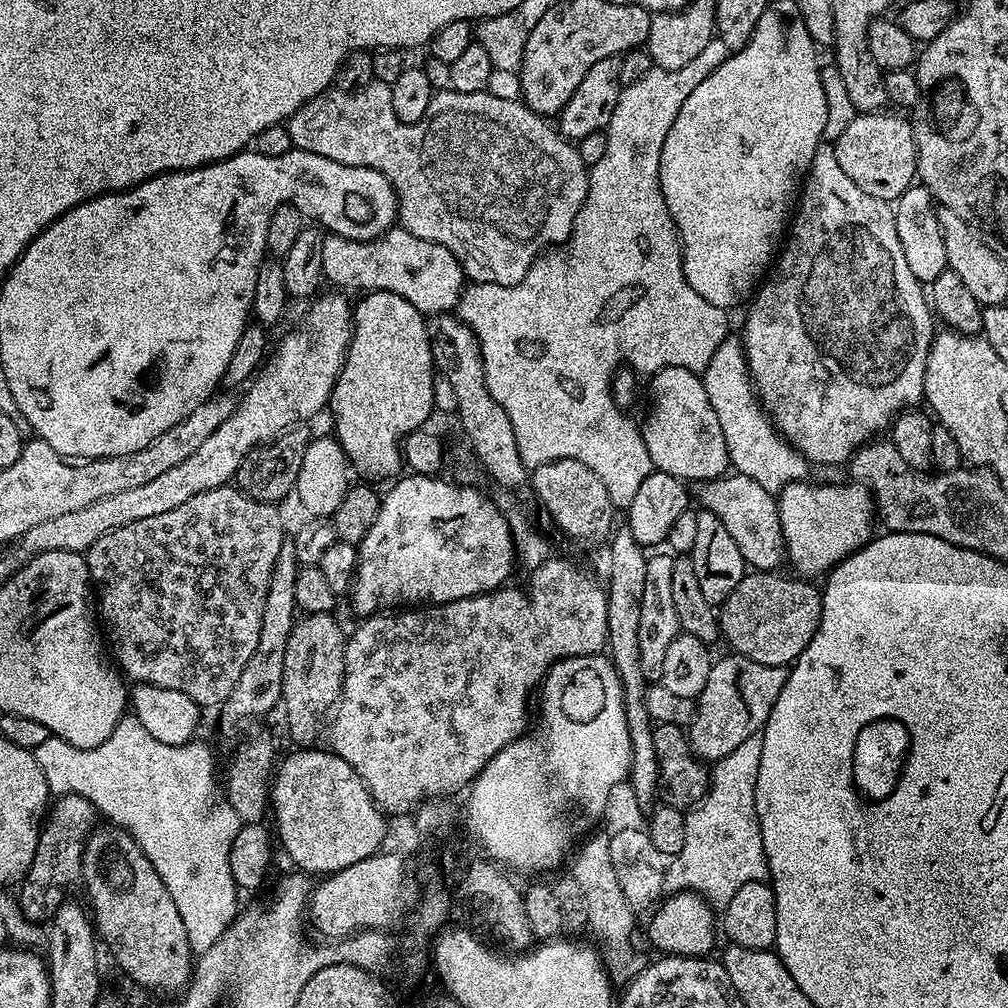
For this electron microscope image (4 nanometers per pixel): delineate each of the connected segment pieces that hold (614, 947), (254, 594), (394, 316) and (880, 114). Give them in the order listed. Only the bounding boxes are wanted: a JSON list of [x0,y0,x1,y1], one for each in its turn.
[[570,831,646,986],[86,486,286,706],[330,292,434,481],[834,110,917,202]]

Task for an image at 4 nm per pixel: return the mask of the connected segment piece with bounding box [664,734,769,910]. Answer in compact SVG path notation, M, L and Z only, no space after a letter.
M760 734L746 738L746 742L738 746L738 750L732 750L726 758L715 761L711 765L708 793L699 804L687 809L684 817L686 822L684 845L682 850L678 850L676 856L668 860L664 887L669 893L691 890L703 899L705 896L716 910L722 910L728 905L730 898L734 898L734 893L742 886L746 886L746 882L769 879L768 863L762 846L762 834L756 809L758 766L762 766L762 735Z

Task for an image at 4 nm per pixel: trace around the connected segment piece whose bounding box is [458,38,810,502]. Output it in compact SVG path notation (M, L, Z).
M713 38L710 42L706 42L706 47L700 51L698 58L686 62L686 66L682 66L682 70L662 70L654 66L645 76L638 78L638 82L623 85L620 90L620 101L618 106L614 106L614 114L606 129L608 138L606 154L602 154L602 162L591 165L588 174L586 202L582 206L582 210L578 210L578 218L566 241L568 252L563 252L565 250L563 247L553 246L537 256L536 261L530 266L530 270L526 270L526 274L517 284L498 286L497 284L473 283L471 286L465 287L460 297L458 315L460 319L465 320L472 327L478 338L484 359L486 386L490 390L494 402L498 402L498 406L502 406L502 410L506 410L506 414L510 414L510 426L514 426L518 454L522 454L524 465L531 470L546 462L554 462L562 458L582 462L586 466L590 466L590 470L594 470L594 474L598 474L598 478L602 478L602 486L606 486L613 502L632 500L634 494L638 494L638 486L642 486L642 482L646 482L646 478L654 470L652 459L646 450L641 425L637 421L635 424L628 417L629 413L616 405L616 399L612 396L612 378L625 362L640 374L643 372L651 374L666 366L682 366L691 372L702 373L702 379L706 386L706 398L710 398L710 406L714 406L714 418L718 418L718 426L722 426L722 438L726 438L729 461L733 465L740 464L736 465L738 471L746 474L746 478L754 478L754 482L766 486L768 492L779 494L787 484L804 482L809 479L810 465L808 461L787 440L778 435L754 391L752 378L748 374L748 360L744 357L743 343L739 339L724 340L728 336L729 313L723 308L706 302L706 298L702 298L702 294L697 294L694 286L690 286L690 282L686 282L680 235L676 232L674 222L670 218L670 210L666 210L666 198L662 198L662 186L660 185L662 142L666 142L666 134L670 134L670 126L674 126L674 118L678 118L678 110L682 110L682 102L686 102L686 98L690 98L694 86L698 86L698 82L702 82L702 78L706 78L711 72L718 70L718 66L722 66L722 62L726 62L729 54L730 50L726 46L726 42Z

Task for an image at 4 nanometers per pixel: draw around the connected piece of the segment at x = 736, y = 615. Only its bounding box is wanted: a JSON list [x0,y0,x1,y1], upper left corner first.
[718,570,822,667]

